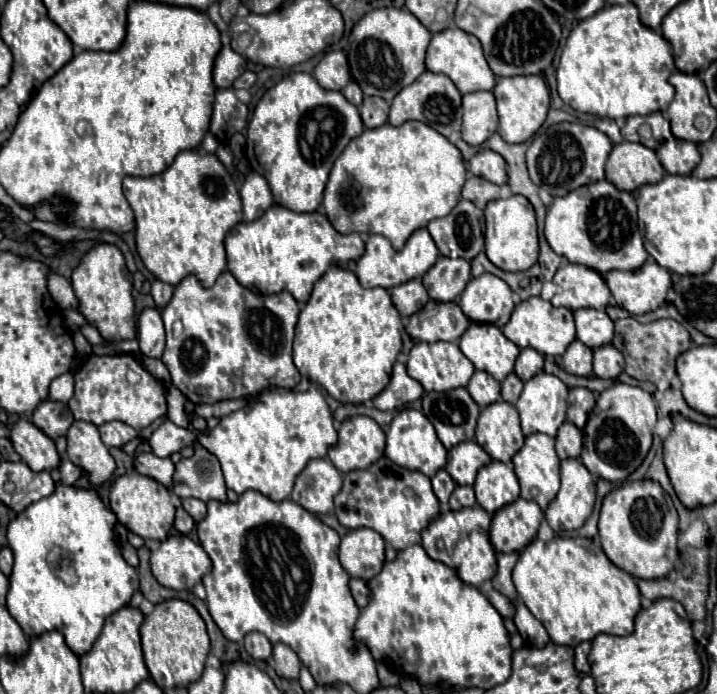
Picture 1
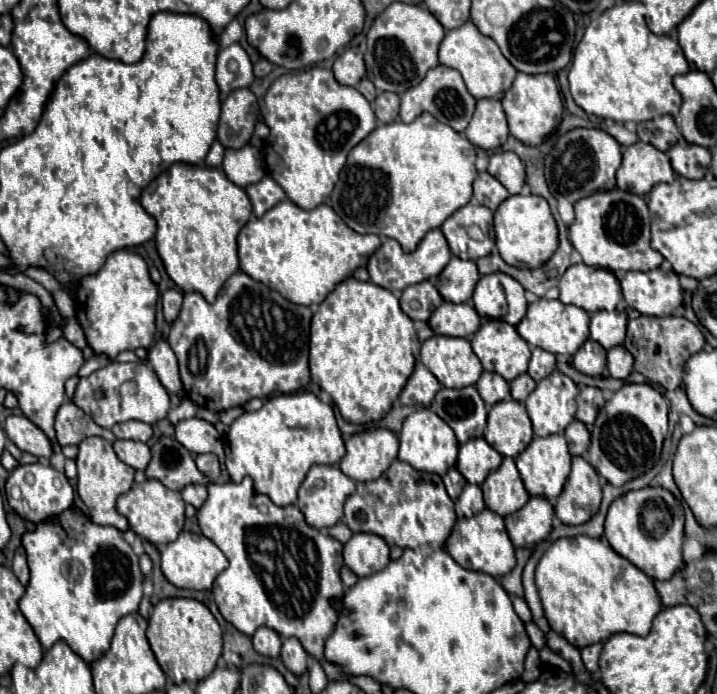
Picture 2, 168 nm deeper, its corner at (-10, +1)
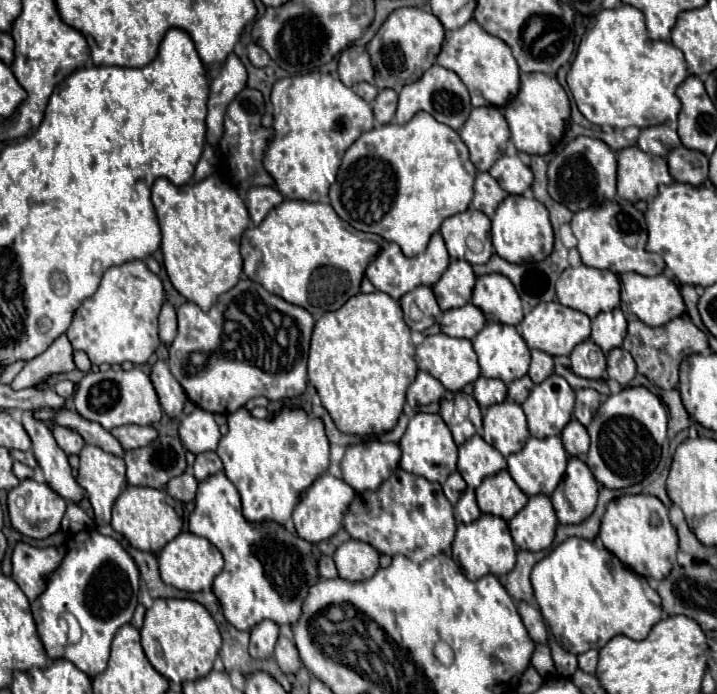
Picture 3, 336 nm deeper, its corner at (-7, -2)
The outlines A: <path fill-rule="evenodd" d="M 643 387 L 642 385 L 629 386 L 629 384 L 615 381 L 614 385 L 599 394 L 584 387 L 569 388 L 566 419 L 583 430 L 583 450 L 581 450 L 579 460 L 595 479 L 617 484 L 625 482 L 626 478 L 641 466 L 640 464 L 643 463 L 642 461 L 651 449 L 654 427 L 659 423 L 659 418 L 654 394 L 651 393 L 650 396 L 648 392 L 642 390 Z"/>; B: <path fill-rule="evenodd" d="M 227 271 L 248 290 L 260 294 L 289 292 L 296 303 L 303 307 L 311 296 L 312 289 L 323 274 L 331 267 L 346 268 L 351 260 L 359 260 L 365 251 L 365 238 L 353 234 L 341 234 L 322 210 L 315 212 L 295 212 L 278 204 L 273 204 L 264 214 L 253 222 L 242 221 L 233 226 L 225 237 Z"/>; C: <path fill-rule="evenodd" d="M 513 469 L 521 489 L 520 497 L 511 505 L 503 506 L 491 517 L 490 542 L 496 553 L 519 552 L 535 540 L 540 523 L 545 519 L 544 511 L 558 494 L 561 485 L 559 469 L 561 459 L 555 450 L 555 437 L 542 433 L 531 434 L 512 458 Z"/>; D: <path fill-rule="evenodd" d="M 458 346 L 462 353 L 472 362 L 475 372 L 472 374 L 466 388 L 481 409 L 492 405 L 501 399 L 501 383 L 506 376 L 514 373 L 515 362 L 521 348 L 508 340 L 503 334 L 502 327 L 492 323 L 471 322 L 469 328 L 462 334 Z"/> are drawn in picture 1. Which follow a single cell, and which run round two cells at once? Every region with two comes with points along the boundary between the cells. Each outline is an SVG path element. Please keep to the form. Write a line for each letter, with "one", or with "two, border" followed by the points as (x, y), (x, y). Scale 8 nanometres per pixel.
A: two, border (597, 394), (594, 406), (588, 414), (583, 429)
B: one
C: two, border (520, 497), (531, 499), (543, 511)
D: two, border (475, 371), (487, 371), (501, 382)

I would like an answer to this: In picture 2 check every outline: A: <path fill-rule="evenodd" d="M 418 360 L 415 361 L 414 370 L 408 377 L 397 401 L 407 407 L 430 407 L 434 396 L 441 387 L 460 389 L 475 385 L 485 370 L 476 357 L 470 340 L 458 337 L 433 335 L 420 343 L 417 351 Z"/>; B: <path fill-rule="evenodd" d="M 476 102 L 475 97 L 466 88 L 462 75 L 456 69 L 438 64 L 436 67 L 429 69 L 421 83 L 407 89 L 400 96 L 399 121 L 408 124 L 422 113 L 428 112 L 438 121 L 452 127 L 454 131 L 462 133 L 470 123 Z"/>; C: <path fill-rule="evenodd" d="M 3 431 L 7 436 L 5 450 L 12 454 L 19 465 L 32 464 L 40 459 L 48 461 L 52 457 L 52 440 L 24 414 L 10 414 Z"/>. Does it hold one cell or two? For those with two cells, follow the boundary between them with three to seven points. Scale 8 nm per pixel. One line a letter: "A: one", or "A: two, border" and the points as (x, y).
A: two, border (418, 358), (430, 372), (441, 386)
B: one
C: two, border (7, 440), (11, 440), (19, 448), (34, 454), (39, 459)

